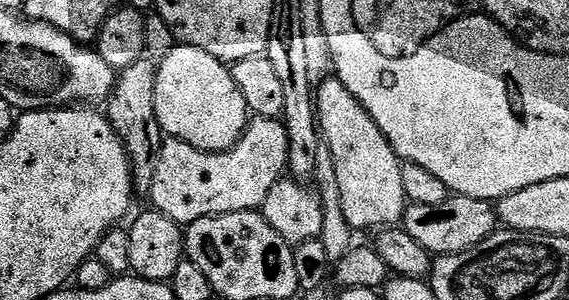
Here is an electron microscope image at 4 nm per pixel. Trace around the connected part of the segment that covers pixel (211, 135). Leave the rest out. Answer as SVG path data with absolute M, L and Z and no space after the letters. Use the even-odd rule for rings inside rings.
M178 43L171 48L169 55L162 57L155 70L155 110L157 123L167 137L175 137L206 153L223 153L227 149L234 149L243 138L249 120L245 98L241 91L237 91L230 68L224 62L213 59L209 51L201 51L201 47Z

